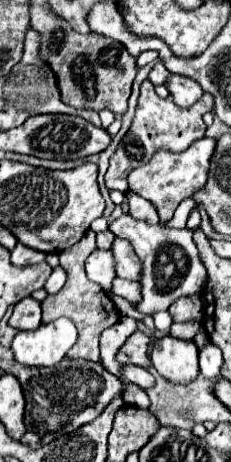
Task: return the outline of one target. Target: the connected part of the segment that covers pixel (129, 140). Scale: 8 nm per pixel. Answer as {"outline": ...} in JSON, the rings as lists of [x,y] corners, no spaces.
{"outline":[[[146,79],[140,87],[140,97],[138,97],[132,127],[124,135],[122,145],[118,145],[116,153],[110,157],[110,167],[106,173],[106,187],[126,193],[130,171],[144,165],[146,159],[150,159],[156,151],[164,149],[164,151],[178,153],[178,151],[184,151],[188,145],[192,145],[196,139],[202,139],[206,133],[206,125],[204,125],[202,115],[212,109],[214,109],[214,95],[210,95],[210,93],[204,93],[192,107],[178,107],[174,103],[172,95],[166,99],[158,97],[154,91],[154,85]]]}

